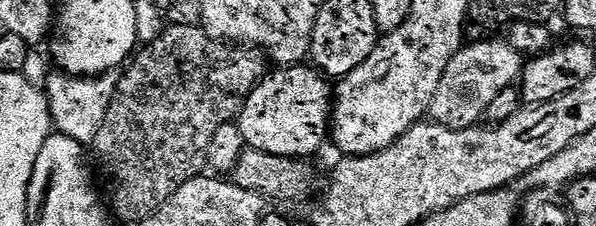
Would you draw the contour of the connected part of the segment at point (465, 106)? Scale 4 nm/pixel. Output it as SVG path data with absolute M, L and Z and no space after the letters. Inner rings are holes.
M506 40L475 41L464 44L462 49L449 59L445 67L445 75L441 75L441 83L437 87L437 95L433 95L433 103L429 114L430 120L438 121L440 125L447 125L450 129L467 129L471 125L480 124L487 116L487 108L501 91L514 86L520 80L525 64L524 54L518 53Z

